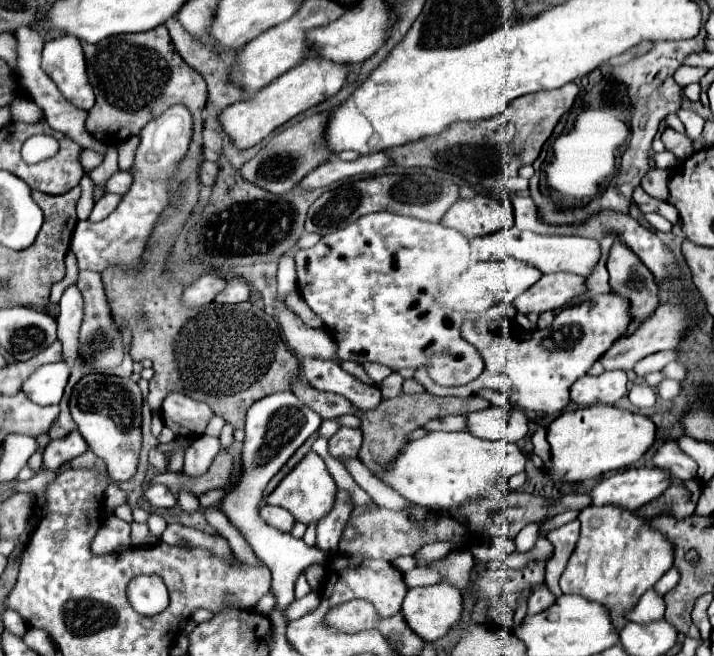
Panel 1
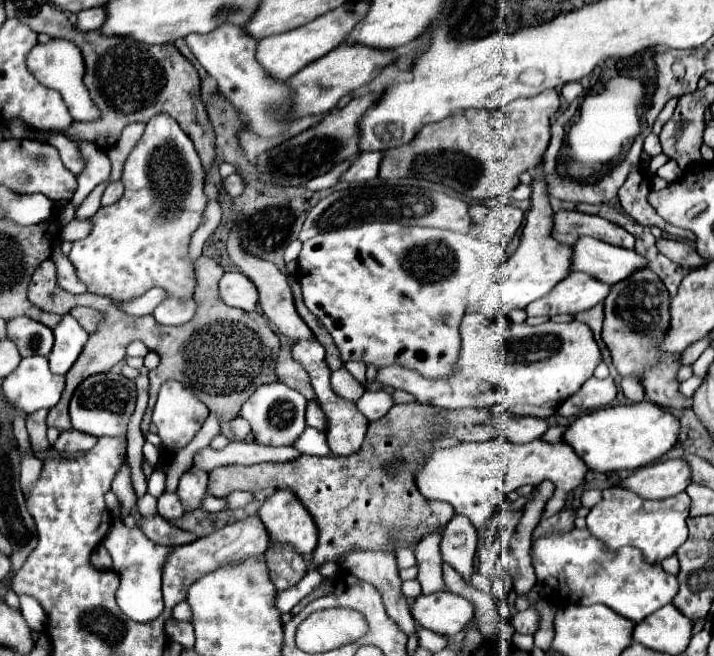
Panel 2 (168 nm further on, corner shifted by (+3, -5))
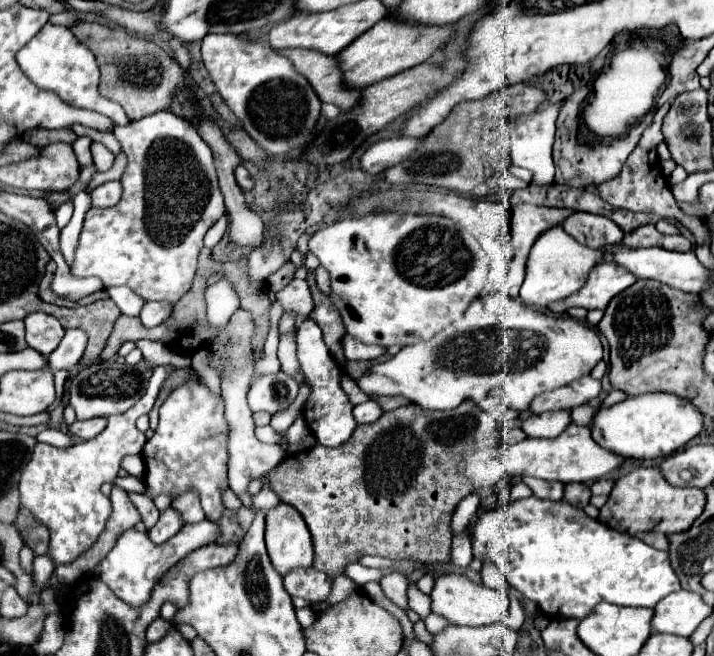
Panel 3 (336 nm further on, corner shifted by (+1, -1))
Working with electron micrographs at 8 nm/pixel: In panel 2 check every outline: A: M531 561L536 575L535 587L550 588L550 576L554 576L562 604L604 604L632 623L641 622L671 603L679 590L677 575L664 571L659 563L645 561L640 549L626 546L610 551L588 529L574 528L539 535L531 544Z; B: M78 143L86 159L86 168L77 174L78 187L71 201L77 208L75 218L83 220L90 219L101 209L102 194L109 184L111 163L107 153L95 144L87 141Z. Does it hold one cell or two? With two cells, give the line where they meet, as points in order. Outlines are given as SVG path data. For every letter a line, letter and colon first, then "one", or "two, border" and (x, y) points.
A: one
B: two, border (108, 181), (102, 181), (76, 207)

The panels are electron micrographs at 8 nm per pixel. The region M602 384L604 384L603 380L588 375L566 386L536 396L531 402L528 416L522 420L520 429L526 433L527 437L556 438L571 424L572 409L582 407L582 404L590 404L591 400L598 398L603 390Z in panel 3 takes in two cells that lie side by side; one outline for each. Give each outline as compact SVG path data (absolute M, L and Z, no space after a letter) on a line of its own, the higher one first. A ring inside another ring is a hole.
M584 376L566 386L540 394L531 402L529 412L542 414L555 410L571 410L582 407L598 398L602 393L603 380L593 376Z
M555 410L542 414L528 412L520 429L532 438L556 438L571 424L571 410Z

